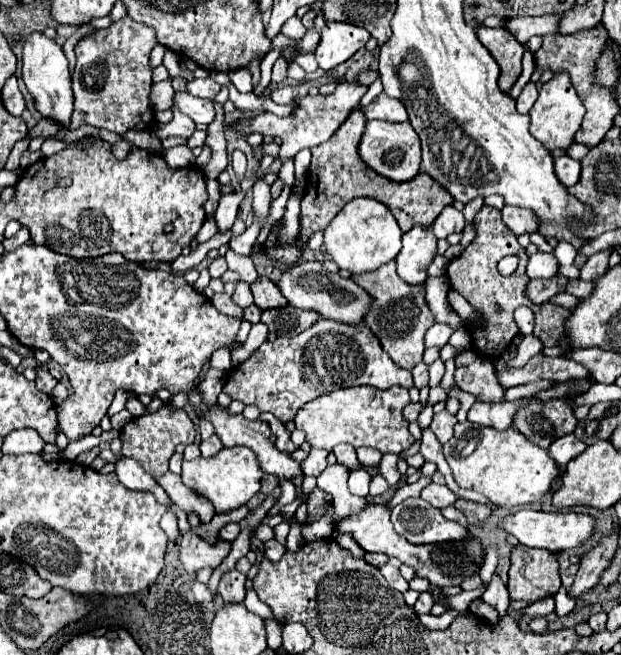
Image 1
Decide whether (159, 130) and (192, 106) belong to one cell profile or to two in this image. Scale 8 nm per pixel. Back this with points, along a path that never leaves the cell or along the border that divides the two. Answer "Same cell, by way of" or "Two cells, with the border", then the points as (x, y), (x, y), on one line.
Two cells, with the border (173, 106), (178, 108), (182, 113), (186, 114), (188, 117), (190, 117), (190, 119), (192, 119), (192, 121), (194, 121), (194, 123), (197, 124)

